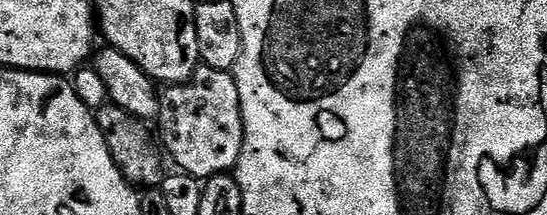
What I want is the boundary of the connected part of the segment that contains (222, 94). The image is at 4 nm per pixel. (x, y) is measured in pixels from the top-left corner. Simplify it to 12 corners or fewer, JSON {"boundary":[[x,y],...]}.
{"boundary":[[199,67],[160,94],[163,149],[198,179],[245,142],[232,72]]}

